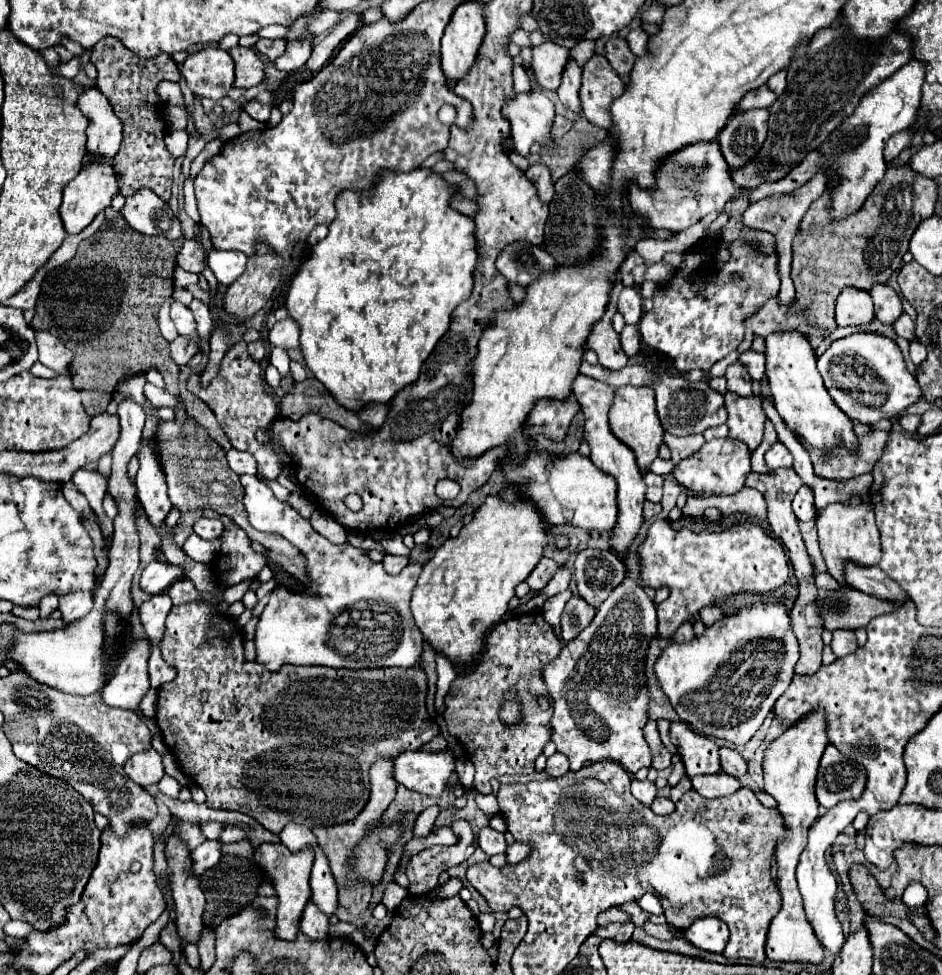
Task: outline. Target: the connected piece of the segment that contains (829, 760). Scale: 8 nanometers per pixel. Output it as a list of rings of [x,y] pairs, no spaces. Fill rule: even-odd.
[[[826,746],[818,778],[816,778],[816,800],[824,808],[832,808],[842,800],[858,798],[866,786],[866,770],[852,764],[834,746]]]

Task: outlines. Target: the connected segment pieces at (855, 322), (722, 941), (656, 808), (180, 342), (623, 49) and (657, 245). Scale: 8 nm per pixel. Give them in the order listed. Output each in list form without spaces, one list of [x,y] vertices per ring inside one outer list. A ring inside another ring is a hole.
[[[842,290],[836,302],[836,322],[838,326],[864,326],[876,316],[874,302],[870,294],[858,290]]]
[[[698,918],[686,930],[686,940],[700,950],[720,954],[728,942],[728,926],[718,918]]]
[[[656,798],[650,808],[652,808],[654,814],[672,814],[674,812],[674,802],[670,802],[668,798]]]
[[[178,336],[178,338],[172,342],[170,348],[172,348],[172,360],[174,360],[178,366],[186,364],[196,352],[200,352],[198,342],[192,340],[192,338],[186,338],[186,336]]]
[[[612,36],[604,44],[604,56],[618,74],[630,74],[636,58],[632,52],[628,52],[628,44],[620,36]]]
[[[640,240],[638,246],[636,246],[638,254],[646,258],[646,264],[652,266],[656,262],[662,260],[662,256],[668,252],[668,246],[666,246],[666,240]]]

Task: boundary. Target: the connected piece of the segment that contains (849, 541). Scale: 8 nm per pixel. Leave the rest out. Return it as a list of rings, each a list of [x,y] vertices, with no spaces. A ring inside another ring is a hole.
[[[830,504],[816,518],[818,524],[818,542],[828,568],[828,574],[836,578],[842,586],[848,586],[844,578],[846,562],[858,566],[876,566],[880,562],[880,534],[874,524],[872,504]]]

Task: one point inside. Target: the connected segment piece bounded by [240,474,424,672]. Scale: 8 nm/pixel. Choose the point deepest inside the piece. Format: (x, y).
(300, 628)

